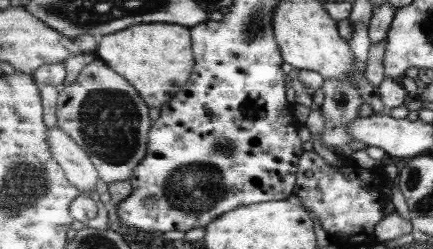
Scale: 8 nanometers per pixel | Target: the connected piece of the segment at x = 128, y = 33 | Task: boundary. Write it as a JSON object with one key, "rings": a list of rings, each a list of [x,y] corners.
{"rings":[[[142,23],[105,35],[98,53],[84,53],[68,59],[65,86],[77,83],[83,70],[99,58],[106,60],[115,71],[126,76],[151,107],[160,109],[171,102],[173,95],[185,89],[198,65],[192,28],[174,23]]]}

